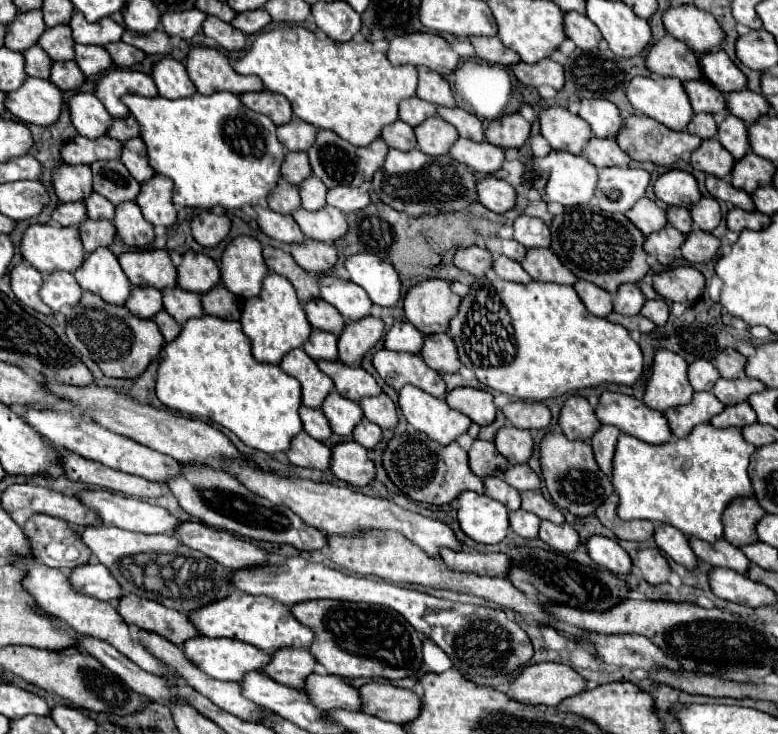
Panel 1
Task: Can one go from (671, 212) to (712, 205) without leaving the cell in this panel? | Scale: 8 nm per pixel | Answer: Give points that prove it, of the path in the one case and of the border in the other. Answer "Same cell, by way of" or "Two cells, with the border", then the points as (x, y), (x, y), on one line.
Two cells, with the border (688, 208), (688, 211), (690, 212), (693, 221), (693, 228)

